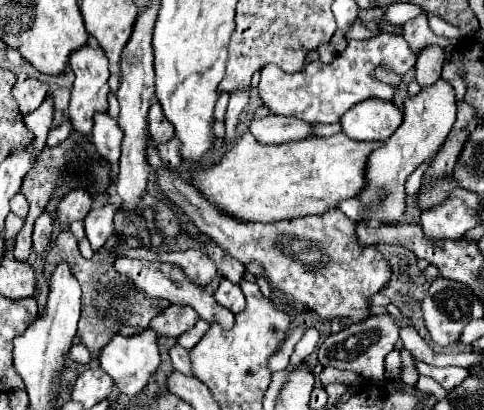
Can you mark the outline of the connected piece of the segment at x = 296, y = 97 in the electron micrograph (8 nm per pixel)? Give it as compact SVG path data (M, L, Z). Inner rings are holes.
M380 32L378 36L370 40L348 40L348 46L344 52L336 54L336 58L330 64L324 64L322 60L314 60L308 66L304 66L296 74L288 74L282 68L274 64L266 64L262 68L262 78L260 78L260 98L264 100L264 106L272 114L282 114L282 116L296 116L304 122L322 122L322 124L332 124L338 122L338 118L354 104L368 100L368 98L382 98L382 100L392 100L396 88L378 82L374 78L374 70L384 66L398 76L404 76L410 68L414 68L416 56L408 48L406 40L396 34L396 32Z

